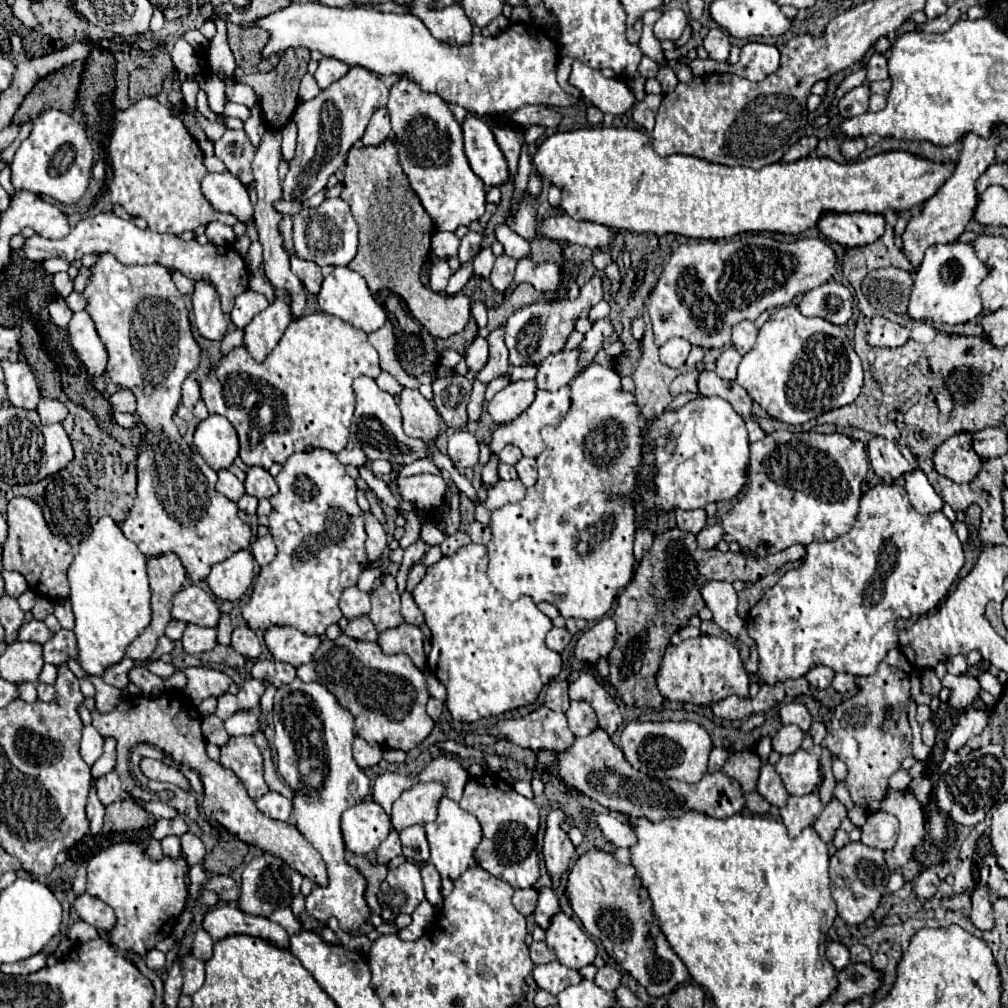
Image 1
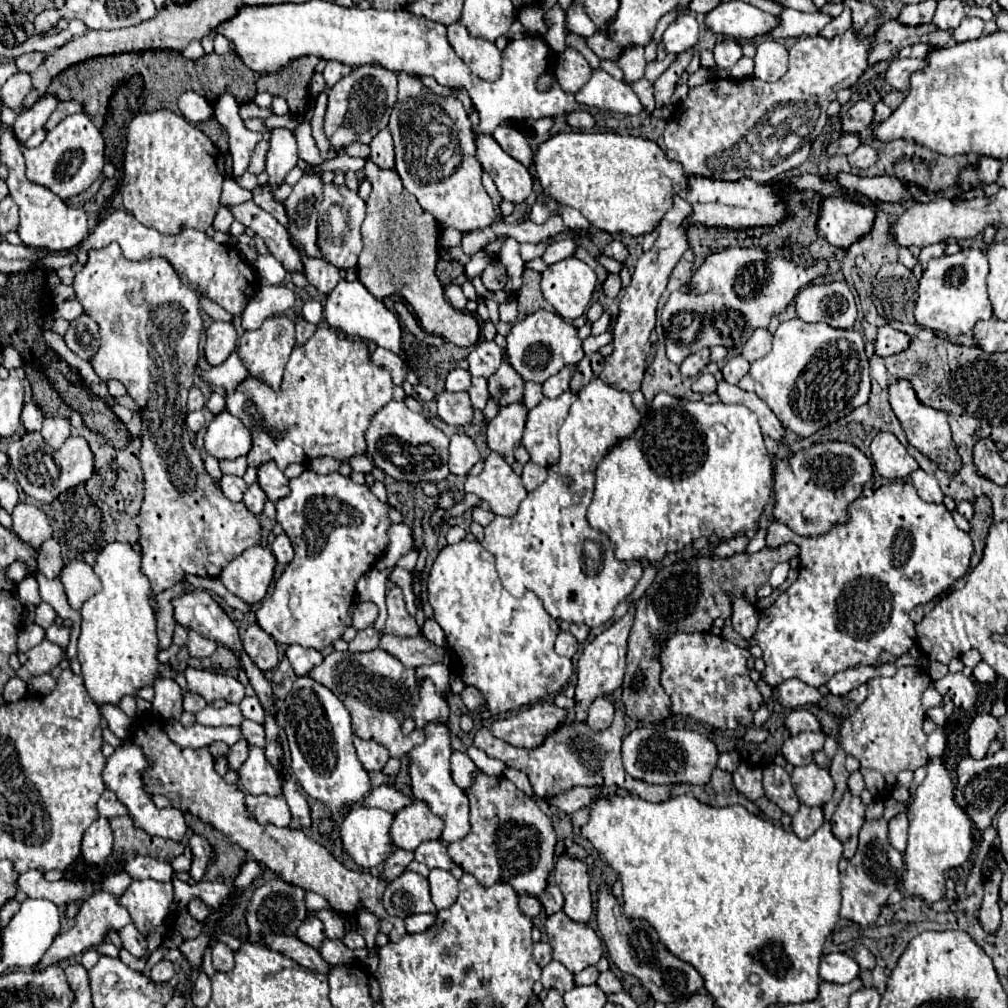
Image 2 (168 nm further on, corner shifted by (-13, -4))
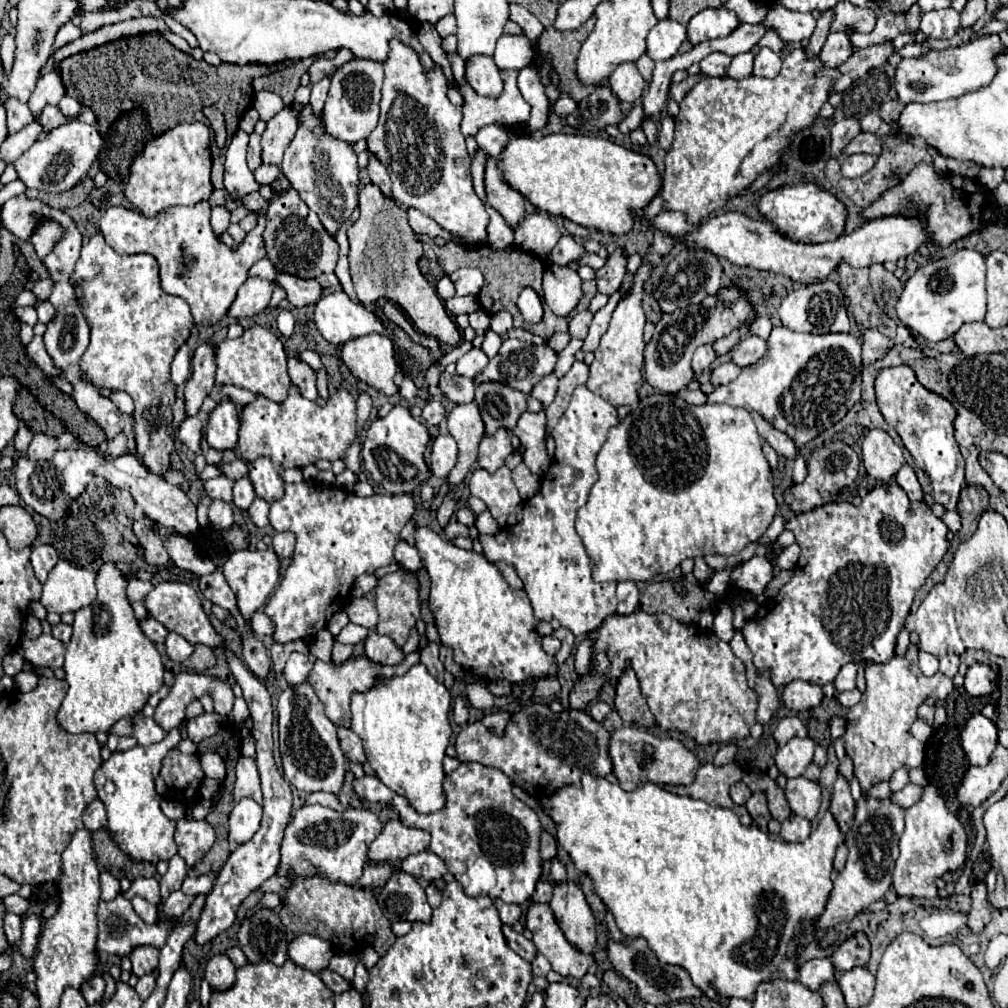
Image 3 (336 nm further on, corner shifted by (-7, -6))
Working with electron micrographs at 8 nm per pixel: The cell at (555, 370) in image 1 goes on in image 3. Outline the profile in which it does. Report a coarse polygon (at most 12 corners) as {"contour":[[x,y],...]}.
{"contour":[[546,375],[530,395],[548,407],[556,397],[558,377]]}

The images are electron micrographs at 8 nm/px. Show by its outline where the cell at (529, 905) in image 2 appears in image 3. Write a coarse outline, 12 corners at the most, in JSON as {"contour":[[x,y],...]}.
{"contour":[[496,899],[502,923],[514,925],[522,917],[522,909],[514,903]]}

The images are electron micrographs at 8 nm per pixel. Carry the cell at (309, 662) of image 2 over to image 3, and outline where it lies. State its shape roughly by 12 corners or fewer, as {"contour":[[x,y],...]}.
{"contour":[[292,653],[284,667],[288,685],[304,683],[312,671],[312,659]]}

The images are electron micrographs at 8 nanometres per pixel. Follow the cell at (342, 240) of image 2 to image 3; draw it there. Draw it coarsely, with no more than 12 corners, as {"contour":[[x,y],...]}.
{"contour":[[306,117],[282,173],[330,235],[358,207],[358,155]]}

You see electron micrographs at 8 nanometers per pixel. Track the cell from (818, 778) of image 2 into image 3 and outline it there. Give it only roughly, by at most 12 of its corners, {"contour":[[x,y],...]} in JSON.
{"contour":[[788,779],[784,793],[792,813],[810,821],[822,801],[820,785]]}

